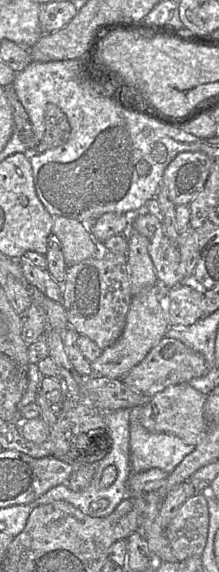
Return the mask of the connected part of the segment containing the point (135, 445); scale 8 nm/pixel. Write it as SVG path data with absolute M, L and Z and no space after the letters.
M141 406L130 410L129 463L131 473L158 468L169 474L195 446L167 433L152 433L139 422Z

